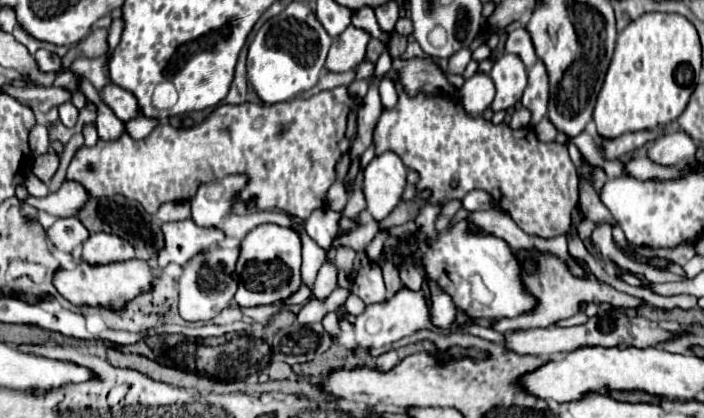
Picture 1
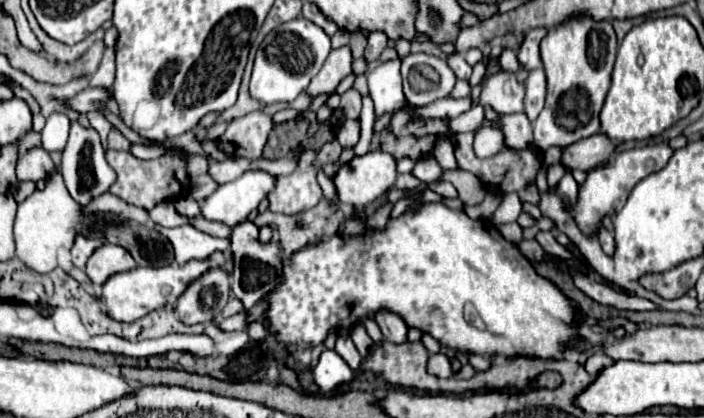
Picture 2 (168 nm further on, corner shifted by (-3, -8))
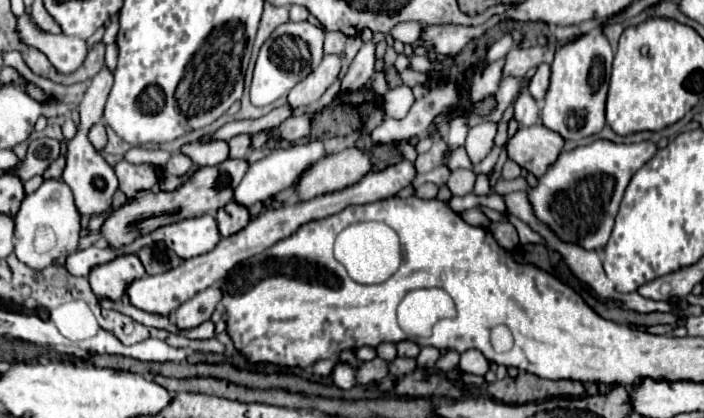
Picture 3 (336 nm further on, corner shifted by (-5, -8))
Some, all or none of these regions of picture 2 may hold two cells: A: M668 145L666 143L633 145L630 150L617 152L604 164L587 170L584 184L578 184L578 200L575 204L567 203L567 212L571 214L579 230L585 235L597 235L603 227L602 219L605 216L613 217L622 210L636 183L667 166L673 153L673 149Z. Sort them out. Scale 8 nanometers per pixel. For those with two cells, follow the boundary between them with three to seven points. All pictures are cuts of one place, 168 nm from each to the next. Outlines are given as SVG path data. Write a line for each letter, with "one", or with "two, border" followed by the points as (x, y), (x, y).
A: one

